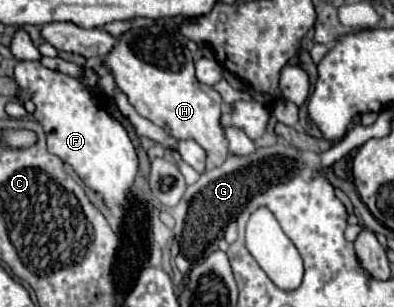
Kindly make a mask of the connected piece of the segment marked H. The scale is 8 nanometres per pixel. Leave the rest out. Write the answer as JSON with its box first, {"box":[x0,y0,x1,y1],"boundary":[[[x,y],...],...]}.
{"box":[104,24,228,170],"boundary":[[[152,24],[146,28],[132,28],[118,36],[116,46],[110,50],[110,54],[104,56],[104,66],[110,70],[110,74],[114,74],[116,86],[128,96],[130,104],[136,108],[140,116],[164,128],[176,140],[188,140],[188,138],[196,140],[208,152],[208,162],[206,162],[208,170],[222,166],[222,162],[228,158],[228,142],[220,126],[222,98],[214,88],[196,80],[194,60],[186,46],[186,38],[180,34],[180,30],[176,30],[172,24]]]}

